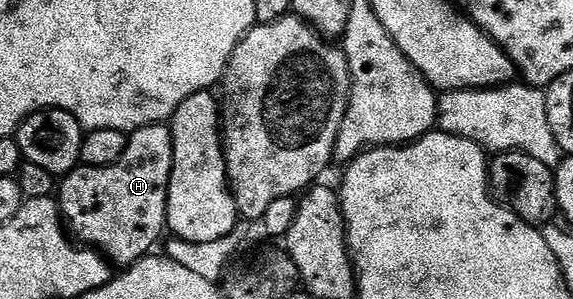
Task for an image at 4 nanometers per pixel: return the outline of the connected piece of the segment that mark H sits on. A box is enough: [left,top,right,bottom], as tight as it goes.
[59,124,175,268]

